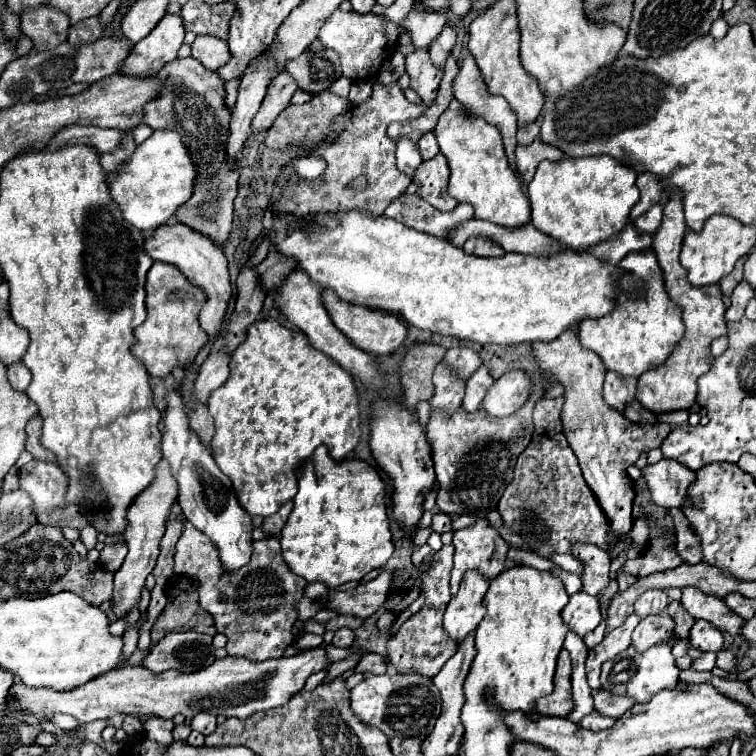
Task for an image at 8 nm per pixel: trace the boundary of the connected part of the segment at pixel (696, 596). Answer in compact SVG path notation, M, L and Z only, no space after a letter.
M683 589L683 597L681 597L681 605L695 617L695 619L703 619L709 621L711 625L715 625L719 631L725 631L733 637L741 635L743 629L743 619L733 613L723 599L719 597L711 597L705 595L699 589Z

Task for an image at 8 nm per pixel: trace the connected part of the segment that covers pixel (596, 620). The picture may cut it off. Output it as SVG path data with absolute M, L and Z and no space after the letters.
M583 591L575 593L569 597L569 603L561 611L563 623L579 635L581 639L591 633L599 623L601 623L601 613L599 613L599 601Z

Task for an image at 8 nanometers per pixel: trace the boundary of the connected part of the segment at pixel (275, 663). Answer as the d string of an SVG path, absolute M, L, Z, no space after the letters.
M321 647L301 651L293 657L267 659L267 661L249 661L243 657L223 657L213 661L209 667L203 667L195 673L181 671L163 671L151 673L145 667L123 665L115 669L115 673L103 673L91 681L91 685L83 685L83 689L71 689L71 693L55 693L53 689L31 689L23 683L13 685L11 695L21 701L23 707L33 713L67 713L81 723L109 719L115 713L127 715L161 715L165 719L173 719L177 713L187 719L197 713L209 711L225 717L249 717L257 711L267 711L279 705L285 705L293 695L297 695L305 679L309 679L317 671L327 671L329 661L327 653Z

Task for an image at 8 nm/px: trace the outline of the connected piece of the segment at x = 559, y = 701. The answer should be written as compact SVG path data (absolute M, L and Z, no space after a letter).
M561 649L557 659L553 693L537 699L535 711L555 717L567 717L567 711L571 711L571 659L567 649Z

